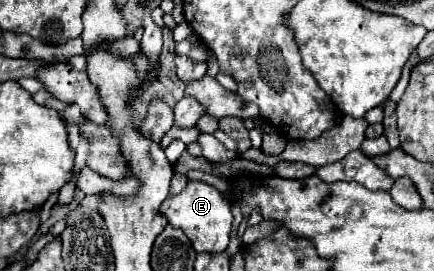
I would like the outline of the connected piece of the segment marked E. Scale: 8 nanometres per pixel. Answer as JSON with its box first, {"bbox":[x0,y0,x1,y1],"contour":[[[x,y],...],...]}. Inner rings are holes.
{"bbox":[160,181,232,253],"contour":[[[188,181],[184,191],[164,199],[164,203],[160,205],[160,213],[172,227],[184,231],[184,235],[192,241],[196,253],[220,253],[228,247],[232,227],[230,201],[226,201],[226,197],[212,185],[206,185],[204,181]]]}

